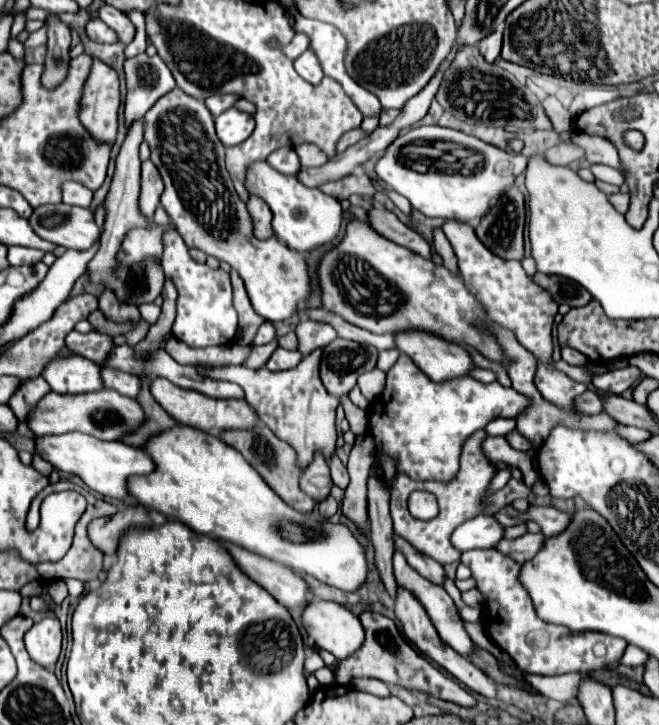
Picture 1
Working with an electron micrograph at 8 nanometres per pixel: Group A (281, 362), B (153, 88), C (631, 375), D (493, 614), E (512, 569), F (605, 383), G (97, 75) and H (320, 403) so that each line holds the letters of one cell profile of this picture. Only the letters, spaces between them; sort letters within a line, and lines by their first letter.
A
B
C F
D E
G
H

